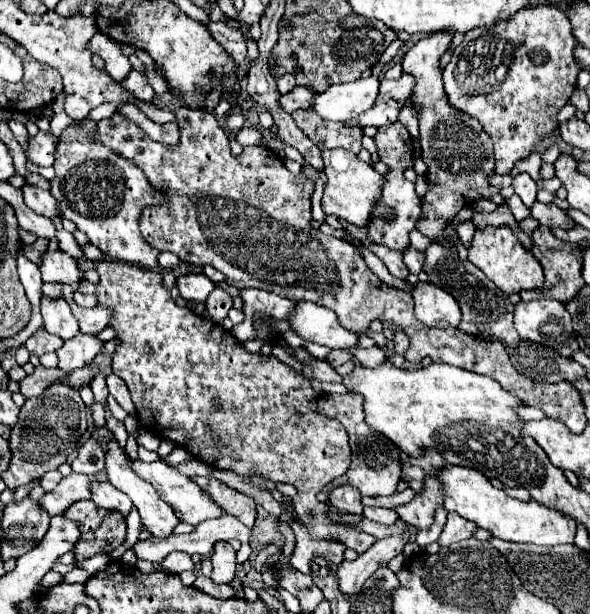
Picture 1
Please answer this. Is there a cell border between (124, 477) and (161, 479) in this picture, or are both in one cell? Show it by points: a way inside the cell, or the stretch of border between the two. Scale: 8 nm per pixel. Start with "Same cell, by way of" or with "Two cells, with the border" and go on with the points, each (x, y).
Two cells, with the border (132, 460), (132, 469), (142, 479), (149, 481), (158, 492), (158, 495), (174, 509), (179, 523), (172, 531), (172, 534)

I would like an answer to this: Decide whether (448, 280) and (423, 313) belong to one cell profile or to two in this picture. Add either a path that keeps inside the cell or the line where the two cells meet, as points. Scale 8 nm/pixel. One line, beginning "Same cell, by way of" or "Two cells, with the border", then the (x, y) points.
Two cells, with the border (430, 282), (440, 287), (440, 289), (446, 291), (446, 293), (450, 293), (450, 295), (454, 297), (454, 299), (458, 302), (461, 311), (461, 321)

